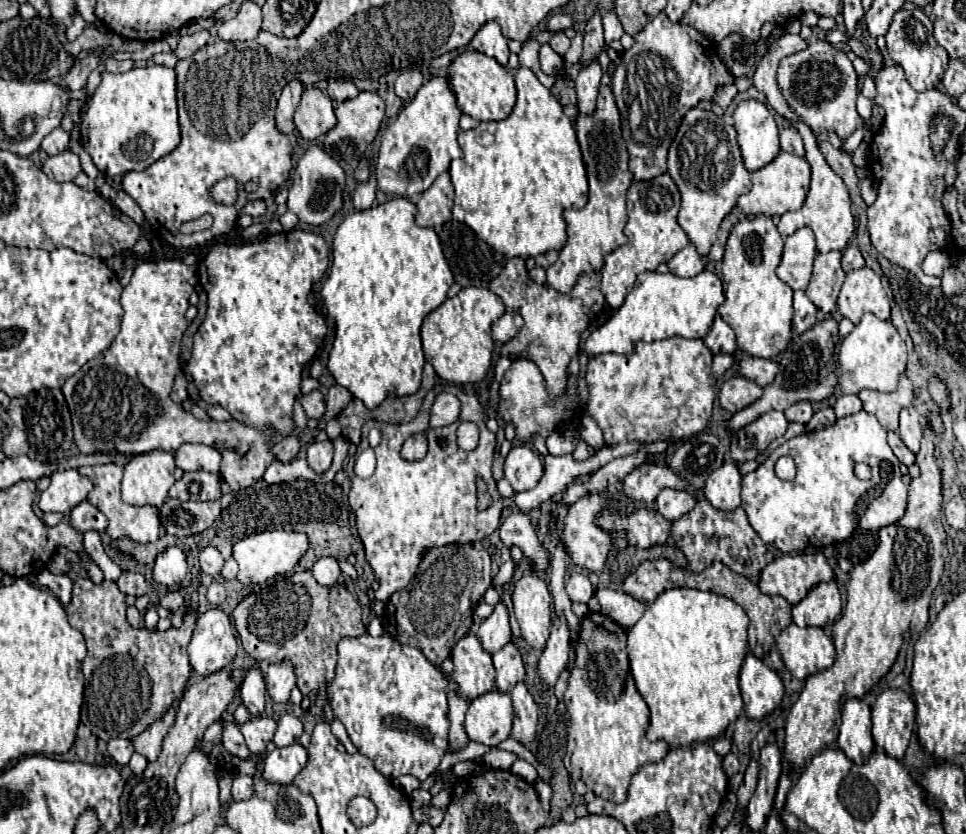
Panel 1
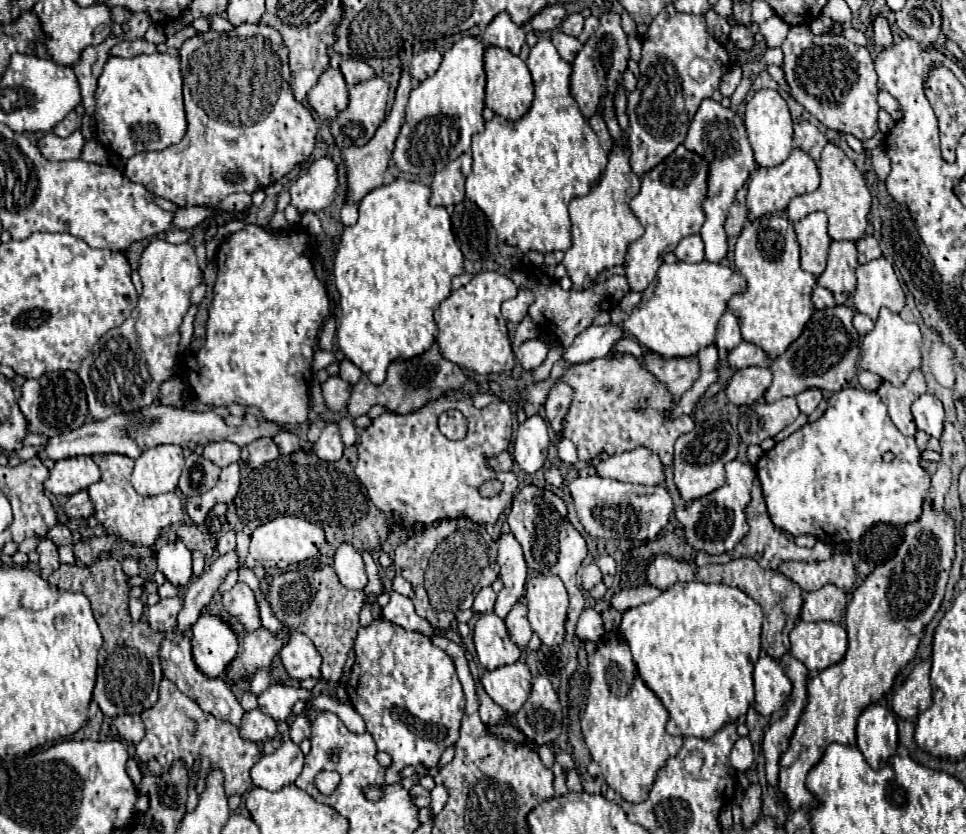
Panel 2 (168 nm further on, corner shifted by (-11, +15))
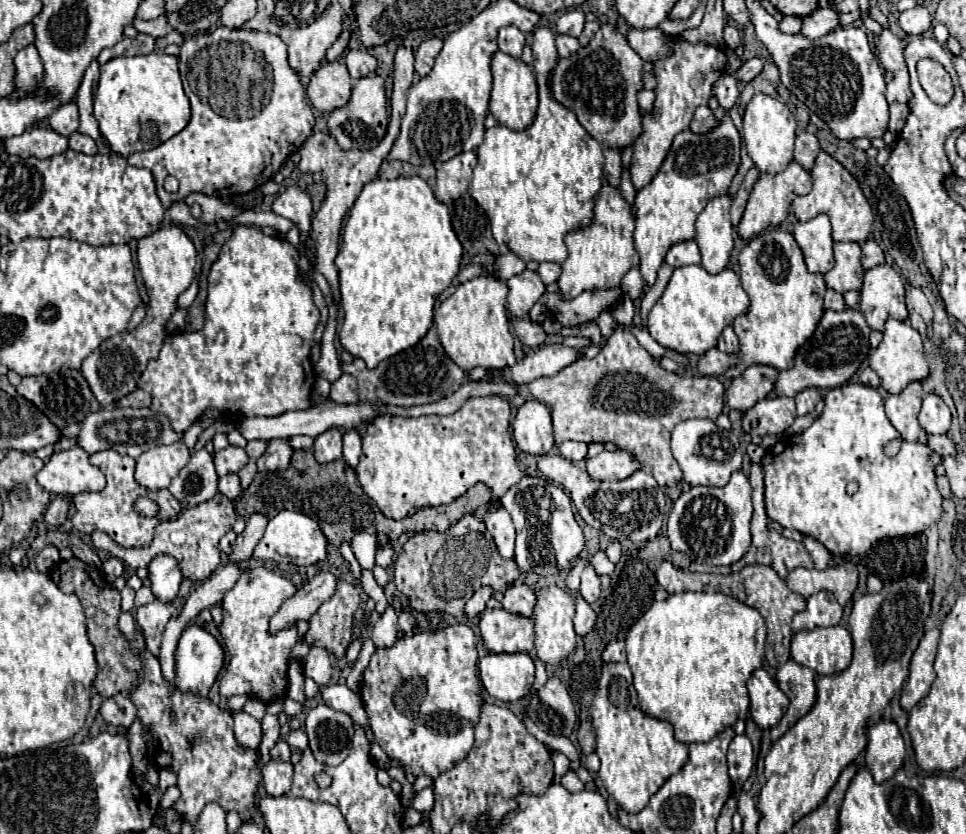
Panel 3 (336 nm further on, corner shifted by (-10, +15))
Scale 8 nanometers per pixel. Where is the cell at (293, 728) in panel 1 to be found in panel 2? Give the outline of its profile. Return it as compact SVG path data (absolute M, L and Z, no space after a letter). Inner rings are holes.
M298 715L298 717L294 719L292 727L290 727L290 739L292 739L296 745L300 745L308 735L310 735L310 721L308 721L306 717Z

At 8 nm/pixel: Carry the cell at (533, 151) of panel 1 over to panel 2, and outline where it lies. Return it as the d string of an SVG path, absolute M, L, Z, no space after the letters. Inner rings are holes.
M540 37L540 39L538 39L538 43L532 47L532 51L530 51L530 55L528 55L526 65L528 65L528 69L530 69L530 73L532 73L534 87L536 87L534 103L532 103L530 111L528 111L522 119L518 119L518 121L514 121L514 123L508 121L508 119L504 119L504 117L500 117L500 115L496 115L492 121L486 123L486 129L484 129L482 133L478 133L478 135L472 139L472 157L474 157L474 163L472 163L472 175L466 179L466 197L468 197L470 201L474 201L474 203L486 213L486 217L490 219L490 223L492 223L492 227L494 227L494 231L496 231L496 235L498 235L500 241L504 241L504 243L508 243L508 245L514 245L514 247L518 247L518 249L524 251L524 253L530 251L530 249L534 249L534 251L540 251L542 255L546 255L546 253L552 253L552 251L566 251L566 249L570 247L568 203L570 203L574 197L578 197L578 195L588 195L588 193L590 193L592 185L602 177L602 171L604 171L604 167L606 167L606 163L608 163L608 155L602 151L596 133L592 131L592 127L588 125L588 121L584 119L584 115L580 113L576 101L574 101L572 95L570 95L570 73L572 73L570 63L566 63L566 61L558 55L556 47L552 45L552 41L550 41L548 37Z

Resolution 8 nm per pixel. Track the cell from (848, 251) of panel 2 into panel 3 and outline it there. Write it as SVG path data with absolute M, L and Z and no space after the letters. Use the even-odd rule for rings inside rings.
M835 243L833 245L833 253L835 253L835 265L831 271L825 273L825 283L827 287L845 293L845 291L859 291L863 285L863 267L861 267L861 249L857 243Z

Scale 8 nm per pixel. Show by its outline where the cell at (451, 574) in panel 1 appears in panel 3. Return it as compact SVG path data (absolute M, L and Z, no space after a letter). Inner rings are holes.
M465 515L445 533L421 531L407 539L395 561L395 585L403 595L409 597L411 609L419 613L431 613L441 609L453 617L461 617L465 603L473 591L483 585L495 585L503 591L509 581L519 579L517 563L499 557L493 537L487 533L485 523L475 515Z

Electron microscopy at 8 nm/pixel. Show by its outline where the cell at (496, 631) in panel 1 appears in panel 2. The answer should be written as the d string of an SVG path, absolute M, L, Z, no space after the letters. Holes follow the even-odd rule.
M502 533L498 537L498 565L503 589L497 594L494 611L500 617L506 617L510 607L515 605L525 592L527 565L520 549L520 543L512 533Z

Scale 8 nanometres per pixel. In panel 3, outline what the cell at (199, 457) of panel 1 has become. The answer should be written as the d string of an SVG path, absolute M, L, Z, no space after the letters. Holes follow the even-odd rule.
M229 445L229 447L221 449L221 451L217 451L213 457L215 457L217 475L227 475L227 473L237 471L235 463L247 463L245 449L243 447L235 447L235 445Z

